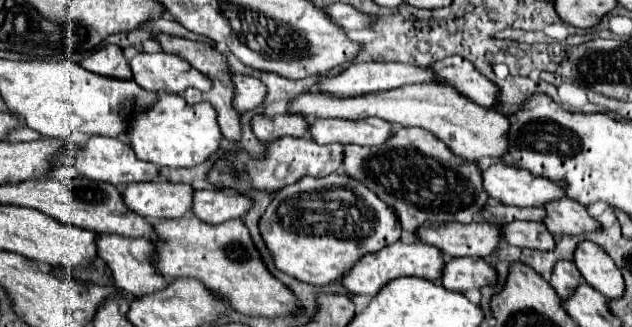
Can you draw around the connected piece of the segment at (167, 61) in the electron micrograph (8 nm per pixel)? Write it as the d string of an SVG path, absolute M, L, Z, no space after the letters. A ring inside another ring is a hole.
M140 52L130 60L130 68L134 72L134 80L150 92L182 94L186 88L210 90L210 80L174 54Z

